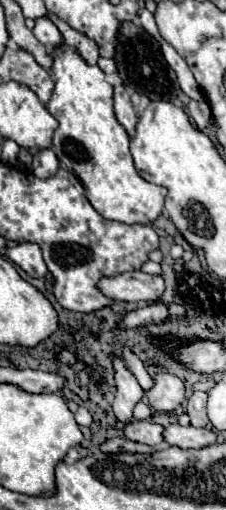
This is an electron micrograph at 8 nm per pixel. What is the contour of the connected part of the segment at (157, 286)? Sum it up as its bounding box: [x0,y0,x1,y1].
[97,270,163,302]

